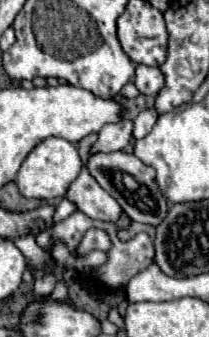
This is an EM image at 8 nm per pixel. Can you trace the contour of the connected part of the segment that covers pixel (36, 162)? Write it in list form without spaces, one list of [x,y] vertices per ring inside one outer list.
[[[47,138],[41,144],[37,144],[25,162],[19,168],[17,174],[17,188],[25,198],[39,198],[39,200],[51,200],[51,198],[63,198],[69,184],[77,178],[77,172],[81,172],[81,158],[77,148],[63,140],[63,138]]]

